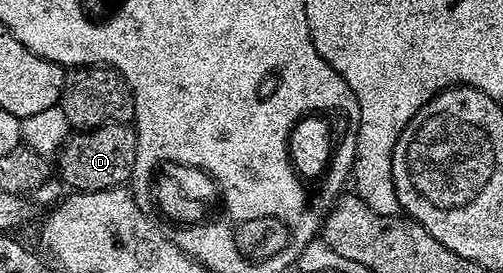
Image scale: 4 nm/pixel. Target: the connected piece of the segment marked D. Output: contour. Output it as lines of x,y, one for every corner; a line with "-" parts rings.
125,123
103,125
97,129
81,132
67,142
63,157
64,165
68,168
68,181
73,185
73,190
99,193
101,189
115,189
123,186
131,178
136,158
135,128

